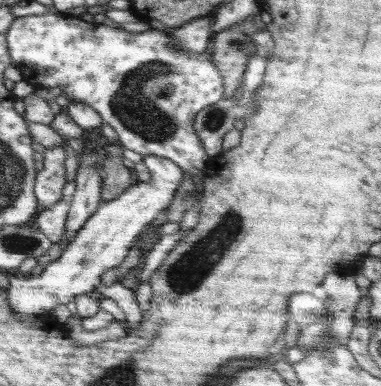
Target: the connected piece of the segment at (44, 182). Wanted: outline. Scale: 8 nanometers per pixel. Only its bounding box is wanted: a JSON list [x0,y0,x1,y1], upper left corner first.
[36,146,66,208]

